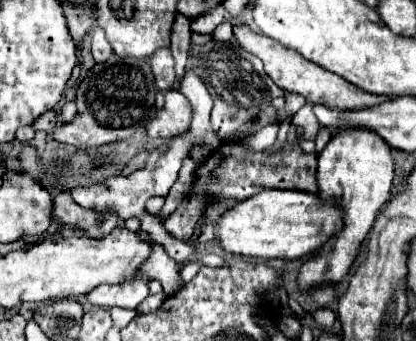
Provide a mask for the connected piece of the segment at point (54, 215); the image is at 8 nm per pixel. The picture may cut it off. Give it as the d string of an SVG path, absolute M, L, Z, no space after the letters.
M59 193L53 197L51 219L61 225L71 225L87 237L103 237L117 225L117 213L85 209L73 201L71 193Z

